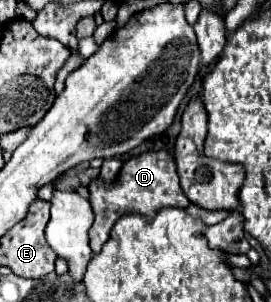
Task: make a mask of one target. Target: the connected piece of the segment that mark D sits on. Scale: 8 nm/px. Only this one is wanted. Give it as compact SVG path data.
M148 151L138 157L132 157L124 163L122 175L114 187L102 187L98 181L90 183L90 205L94 211L94 223L90 227L90 247L94 253L102 249L106 235L110 231L110 223L122 215L122 211L142 211L150 215L150 211L158 211L158 207L188 207L190 201L180 187L180 179L176 173L176 163L168 151Z

